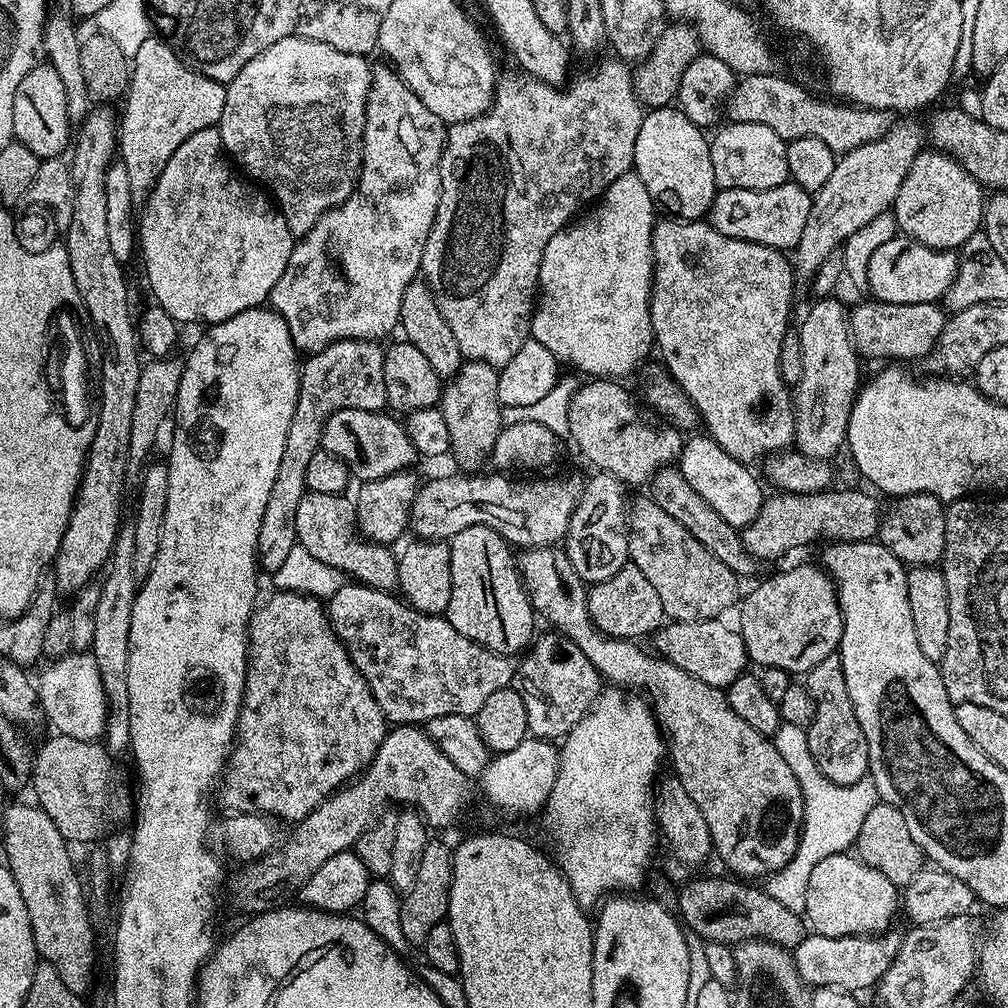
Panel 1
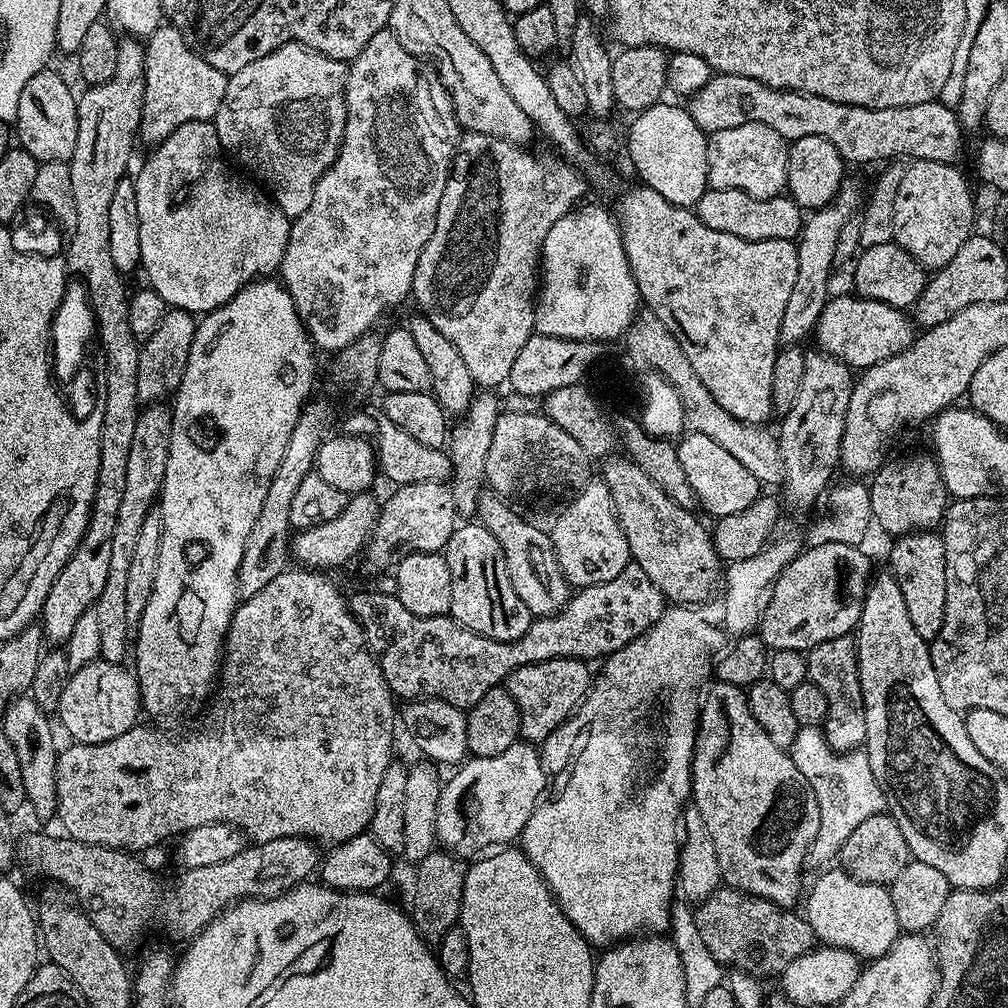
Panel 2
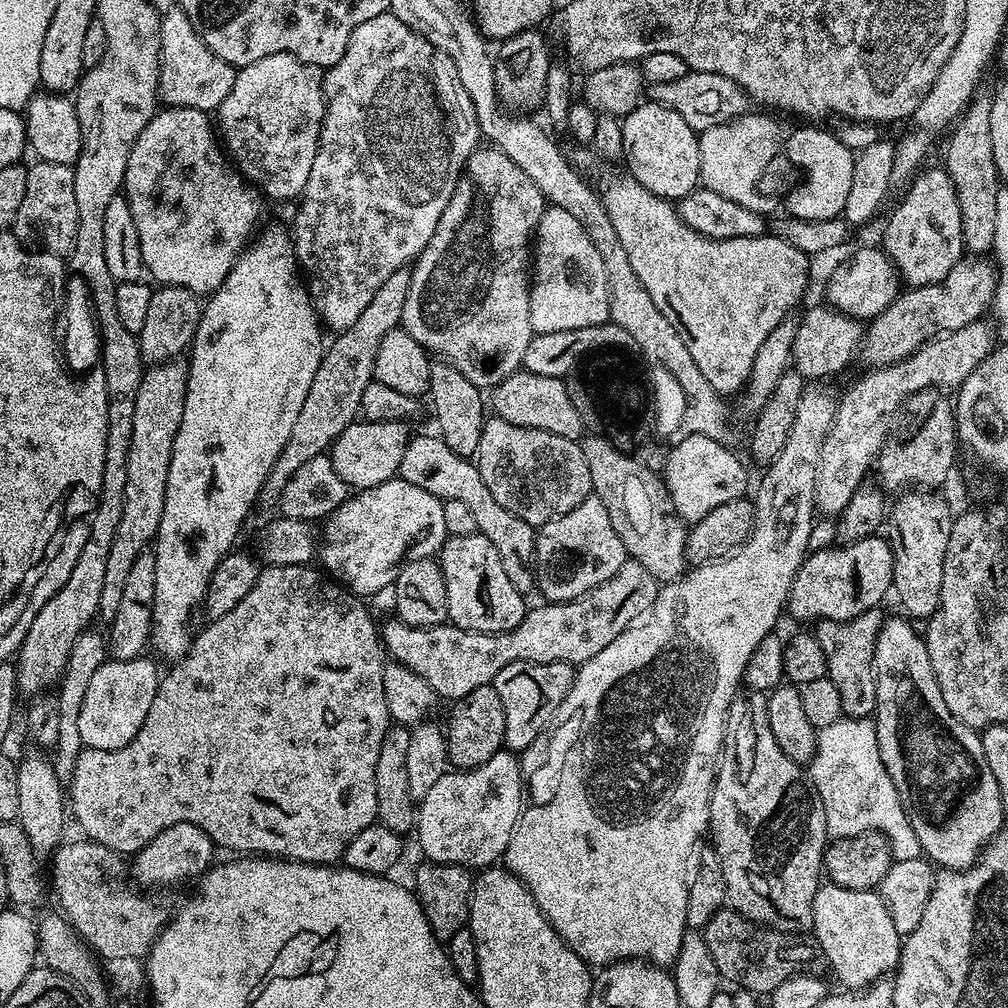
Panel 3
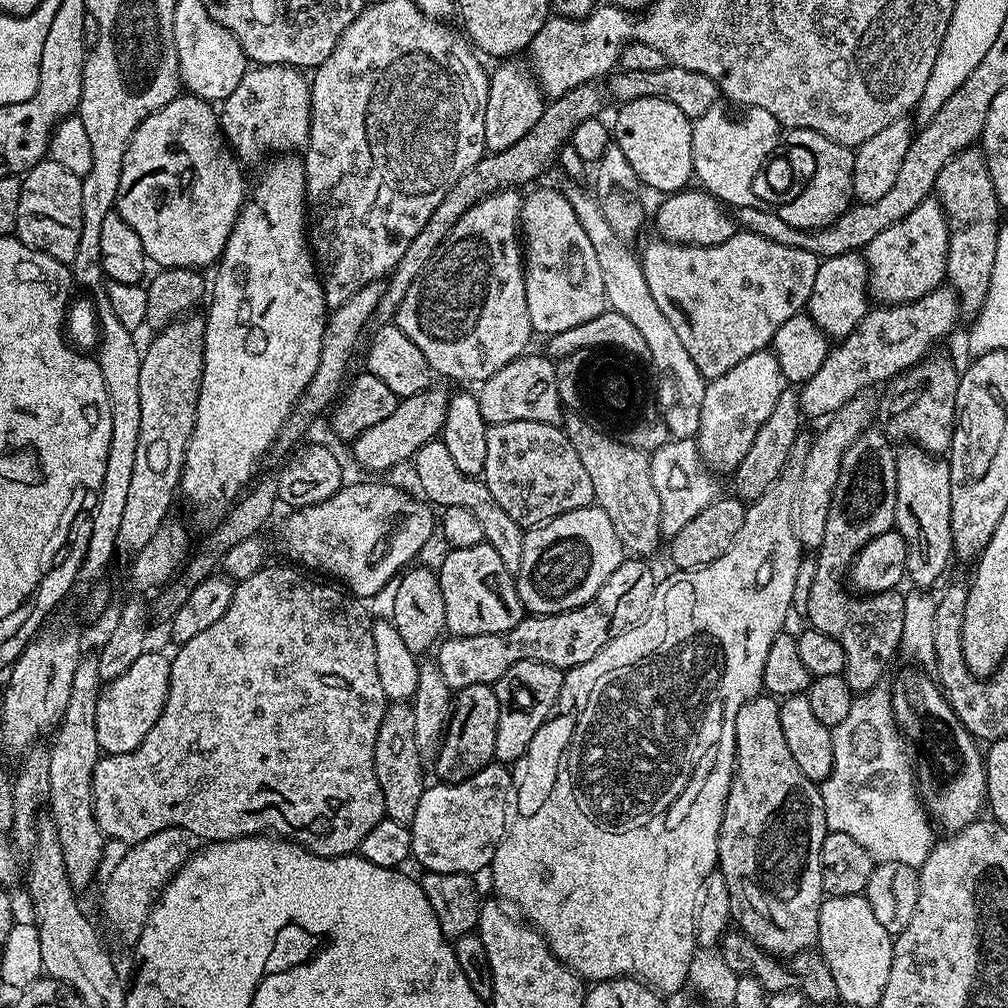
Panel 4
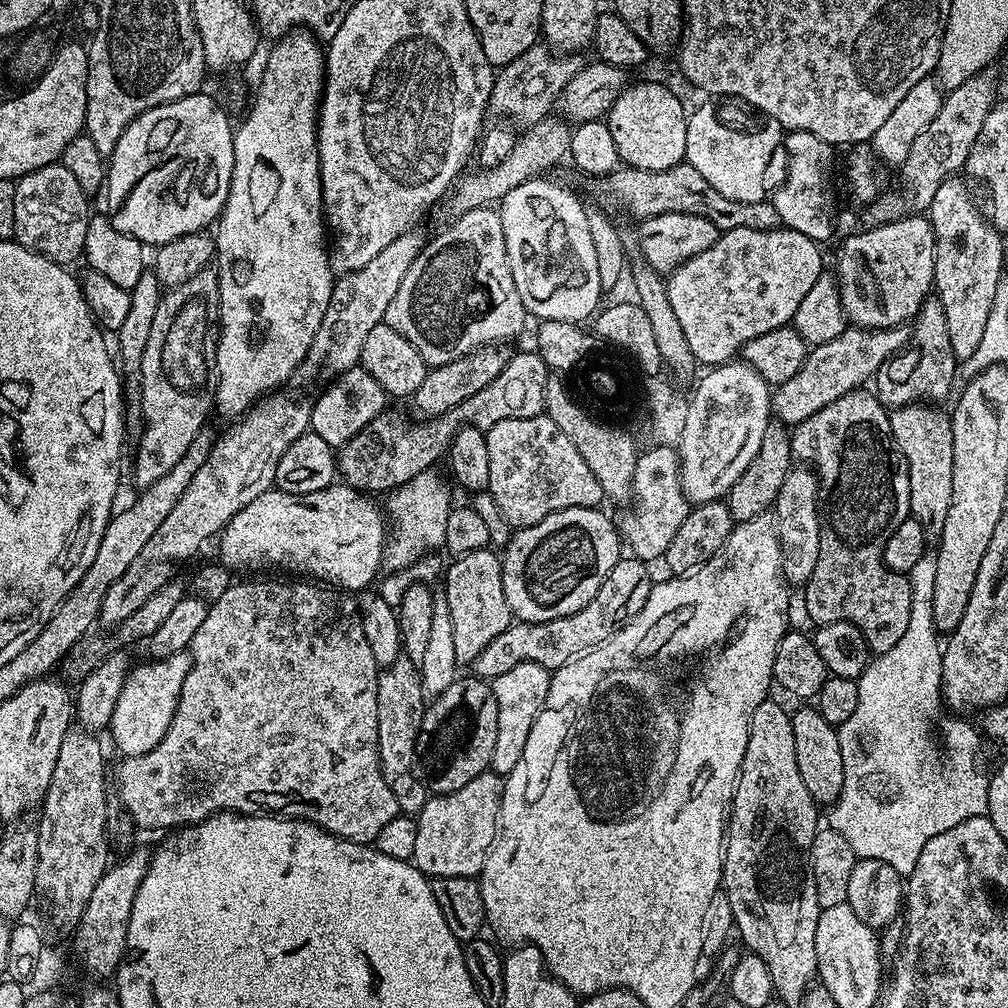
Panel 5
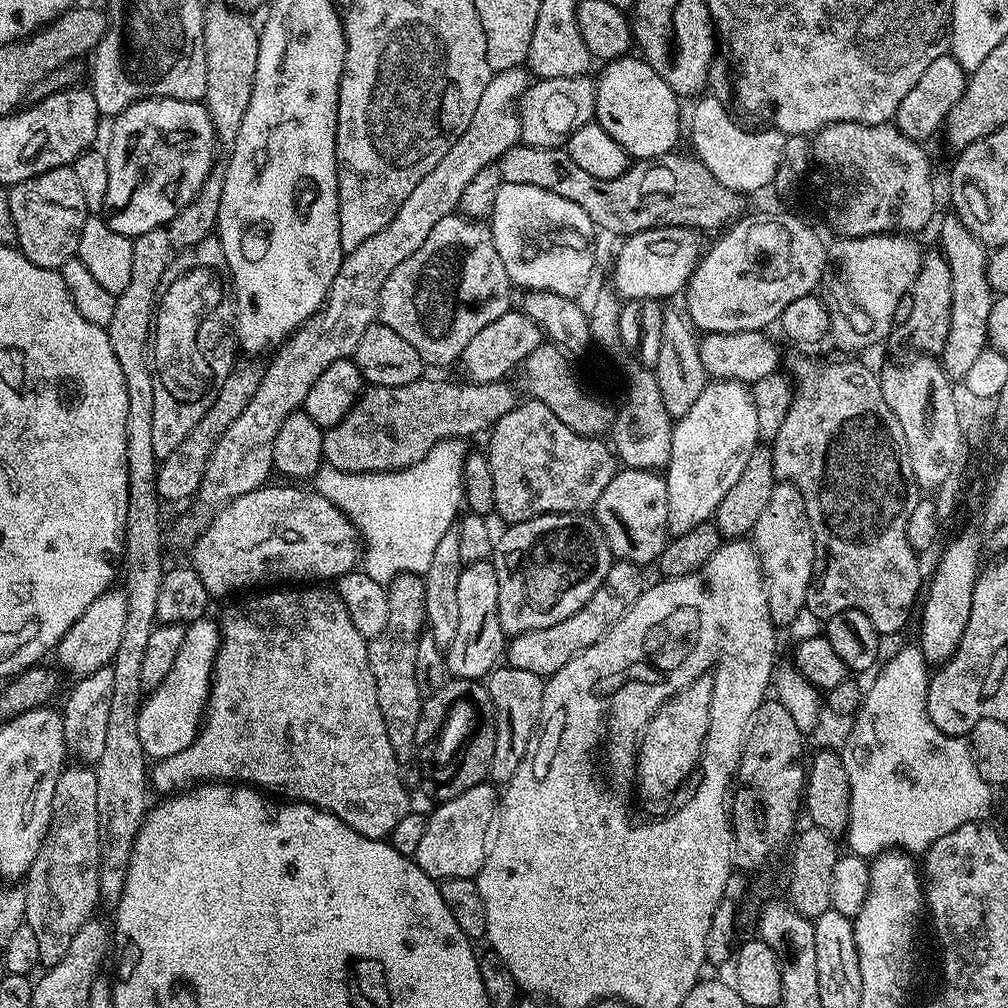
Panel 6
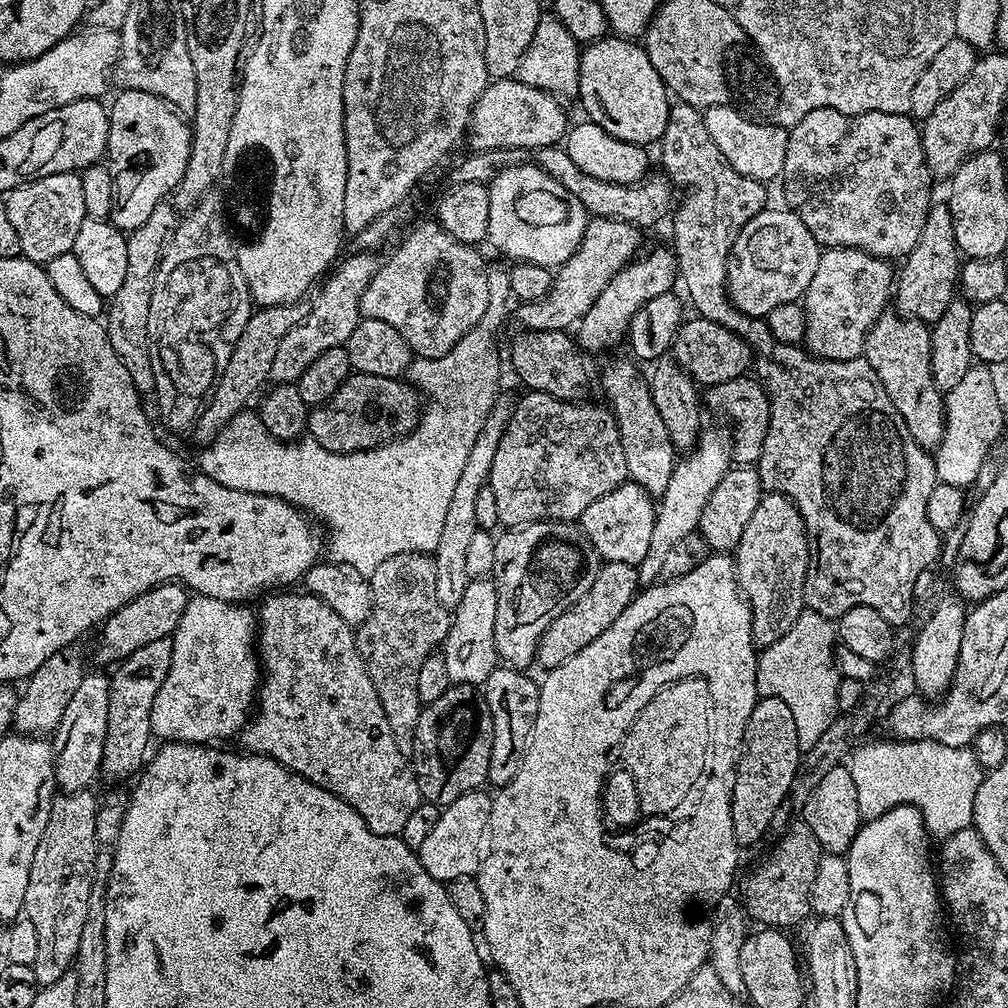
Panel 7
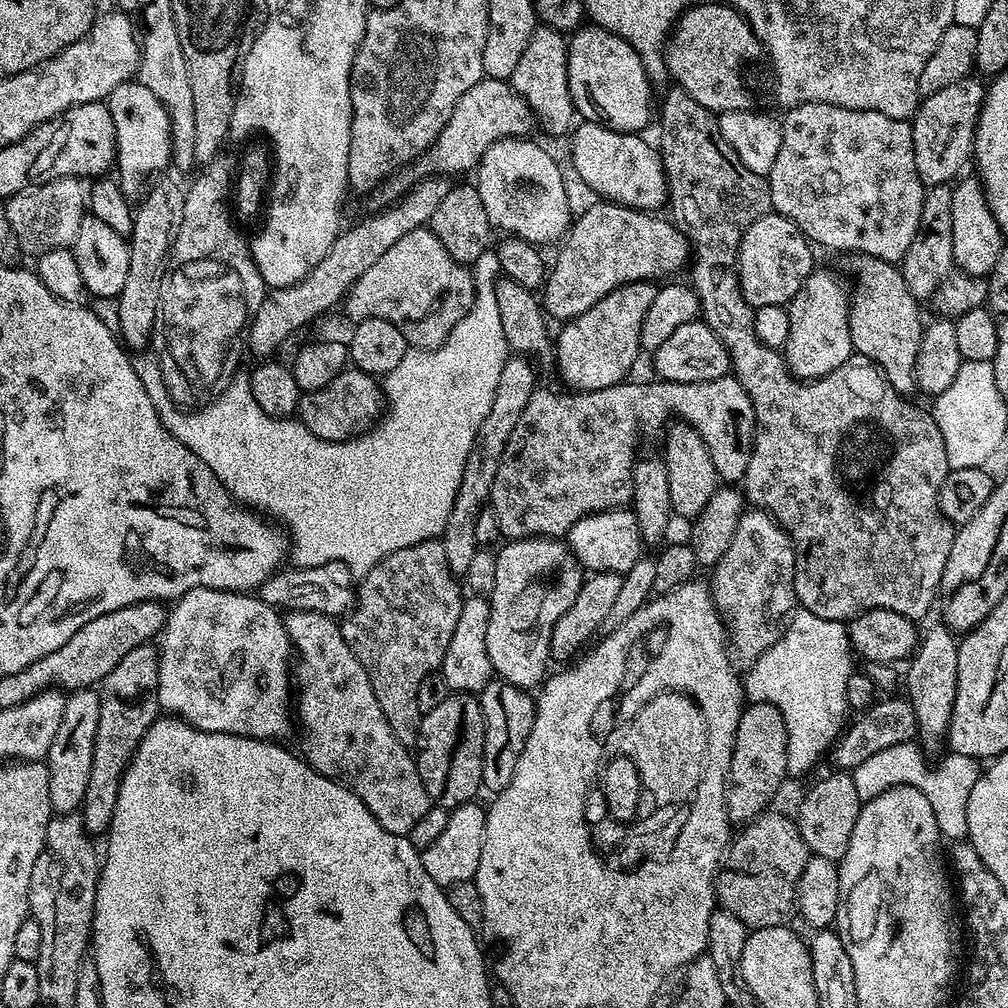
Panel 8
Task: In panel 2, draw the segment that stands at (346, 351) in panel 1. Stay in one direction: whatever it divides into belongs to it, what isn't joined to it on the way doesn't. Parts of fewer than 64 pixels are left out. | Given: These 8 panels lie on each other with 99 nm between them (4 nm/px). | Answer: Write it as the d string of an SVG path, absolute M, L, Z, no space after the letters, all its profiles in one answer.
M309 399L301 410L298 422L290 434L290 442L286 442L282 462L278 462L278 470L274 470L270 478L266 499L262 502L262 510L254 521L254 527L250 529L250 538L246 538L246 550L242 554L238 573L238 592L241 597L258 594L258 590L263 590L269 582L274 582L274 578L278 578L278 574L282 574L289 567L290 502L294 502L294 493L302 478L314 471L320 443L329 435L328 427L332 424L331 406L316 399Z

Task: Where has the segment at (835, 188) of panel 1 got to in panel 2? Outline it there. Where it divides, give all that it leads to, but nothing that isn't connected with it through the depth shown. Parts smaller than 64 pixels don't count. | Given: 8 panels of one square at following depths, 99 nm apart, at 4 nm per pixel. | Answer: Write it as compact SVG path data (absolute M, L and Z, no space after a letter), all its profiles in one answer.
M851 182L840 186L840 192L833 198L832 203L825 208L815 209L812 216L803 221L800 235L795 241L798 254L798 278L794 281L794 290L790 290L790 298L786 302L786 310L782 313L782 326L780 327L780 344L796 346L813 335L816 323L822 314L822 306L827 302L830 289L828 279L832 276L834 265L834 246L838 242L838 234L842 234L842 226L853 219L854 213L861 207L862 194Z

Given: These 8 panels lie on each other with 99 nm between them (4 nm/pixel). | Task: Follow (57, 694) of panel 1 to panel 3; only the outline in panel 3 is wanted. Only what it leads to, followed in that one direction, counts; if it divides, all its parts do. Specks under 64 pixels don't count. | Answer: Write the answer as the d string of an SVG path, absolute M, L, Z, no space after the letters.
M147 655L135 656L132 660L107 659L90 678L90 686L86 686L86 698L82 698L82 706L78 714L78 732L81 745L98 750L114 750L129 744L138 734L142 722L146 722L146 714L150 714L150 706L156 697L160 685L161 673L156 672L156 664L148 660Z

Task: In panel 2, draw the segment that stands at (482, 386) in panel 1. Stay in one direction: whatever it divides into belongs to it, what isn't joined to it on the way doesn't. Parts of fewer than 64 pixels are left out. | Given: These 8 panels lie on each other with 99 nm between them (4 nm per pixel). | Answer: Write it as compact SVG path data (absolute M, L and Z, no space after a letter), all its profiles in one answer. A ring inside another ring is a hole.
M480 390L468 403L468 409L459 417L460 420L451 425L446 451L452 463L450 487L456 515L460 518L476 516L476 505L480 502L482 489L486 481L486 450L490 450L490 441L494 438L494 422L498 422L502 411L501 401L496 401L497 393L492 390ZM481 487L481 488L480 488Z

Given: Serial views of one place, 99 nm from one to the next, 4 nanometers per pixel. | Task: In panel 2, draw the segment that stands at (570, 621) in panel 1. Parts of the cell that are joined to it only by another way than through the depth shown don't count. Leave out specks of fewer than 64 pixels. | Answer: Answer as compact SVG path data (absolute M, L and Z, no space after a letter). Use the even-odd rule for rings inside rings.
M488 490L480 497L476 505L476 516L494 538L498 538L498 546L502 546L502 554L506 558L506 574L510 574L510 586L514 586L514 594L522 598L522 606L530 610L534 618L552 616L561 612L568 605L570 585L558 566L558 558L552 549L552 537L536 524L523 520L515 512L511 503L505 502L495 492ZM716 682L703 697L700 723L696 725L696 753L692 755L690 800L704 816L710 842L714 842L721 881L740 892L766 898L779 908L795 909L796 899L802 896L800 871L806 868L808 851L820 825L818 802L814 790L810 790L810 782L802 778L802 770L794 766L791 755L774 746L754 718L743 687Z

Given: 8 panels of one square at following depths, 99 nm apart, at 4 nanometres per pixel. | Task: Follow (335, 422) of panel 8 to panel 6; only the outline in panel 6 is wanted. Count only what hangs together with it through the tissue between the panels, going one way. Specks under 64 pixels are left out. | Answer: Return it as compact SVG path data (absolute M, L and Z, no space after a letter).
M428 379L406 386L369 387L350 414L325 431L324 464L343 472L398 472L426 458L438 442L487 433L518 403L508 382L451 384L448 380Z

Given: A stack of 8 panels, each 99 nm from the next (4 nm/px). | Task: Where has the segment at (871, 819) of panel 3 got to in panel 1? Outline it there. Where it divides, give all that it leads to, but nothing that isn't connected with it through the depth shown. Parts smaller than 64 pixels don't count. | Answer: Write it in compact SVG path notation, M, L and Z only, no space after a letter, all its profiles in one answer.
M781 723L776 731L774 743L778 754L782 754L786 766L794 770L798 786L804 795L804 822L800 825L800 841L781 872L774 872L766 880L766 891L774 902L782 902L786 910L803 913L806 902L806 886L810 886L810 873L822 858L830 858L839 852L848 852L855 845L858 830L866 822L866 814L878 803L876 787L871 778L853 784L835 784L826 778L810 754L807 731L798 726Z

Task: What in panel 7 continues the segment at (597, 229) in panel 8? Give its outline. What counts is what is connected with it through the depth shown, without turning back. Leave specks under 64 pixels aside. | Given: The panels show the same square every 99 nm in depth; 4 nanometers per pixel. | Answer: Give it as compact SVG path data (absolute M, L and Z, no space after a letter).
M601 216L589 219L578 250L574 250L571 258L555 269L548 293L538 301L521 303L517 312L515 309L514 316L517 316L524 323L525 329L533 332L562 332L571 329L571 324L573 327L583 318L586 310L590 310L590 306L594 306L598 294L602 294L602 290L606 290L610 278L614 278L626 265L637 259L638 253L641 251L640 236L642 236L641 229L630 222L622 222L614 218L602 218Z

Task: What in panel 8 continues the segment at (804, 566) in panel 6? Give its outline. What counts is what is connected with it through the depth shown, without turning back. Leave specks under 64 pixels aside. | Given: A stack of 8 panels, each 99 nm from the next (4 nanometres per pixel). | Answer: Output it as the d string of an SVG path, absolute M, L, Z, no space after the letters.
M745 510L738 522L738 530L734 530L730 547L711 572L712 601L721 620L726 622L731 655L741 665L750 666L784 635L797 607L796 591L792 589L796 549L787 532L769 512Z

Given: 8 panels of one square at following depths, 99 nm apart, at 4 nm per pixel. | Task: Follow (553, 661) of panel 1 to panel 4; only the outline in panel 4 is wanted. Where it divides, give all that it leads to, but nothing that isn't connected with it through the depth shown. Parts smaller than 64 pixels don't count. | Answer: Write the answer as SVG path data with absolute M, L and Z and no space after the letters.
M529 660L510 666L510 670L496 680L498 738L494 738L494 754L497 761L519 761L527 753L534 734L538 734L540 727L557 711L563 685L564 672L561 669Z

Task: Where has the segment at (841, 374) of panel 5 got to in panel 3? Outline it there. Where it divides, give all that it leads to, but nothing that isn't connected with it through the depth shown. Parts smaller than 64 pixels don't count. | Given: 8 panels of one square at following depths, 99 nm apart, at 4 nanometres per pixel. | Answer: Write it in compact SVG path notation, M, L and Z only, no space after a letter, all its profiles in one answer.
M961 258L942 282L901 291L894 303L882 310L882 314L867 321L859 359L864 359L869 369L902 362L926 342L948 332L962 330L962 326L970 326L970 322L981 319L991 307L995 289L996 265L991 259Z

